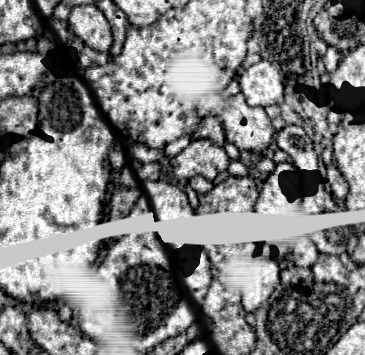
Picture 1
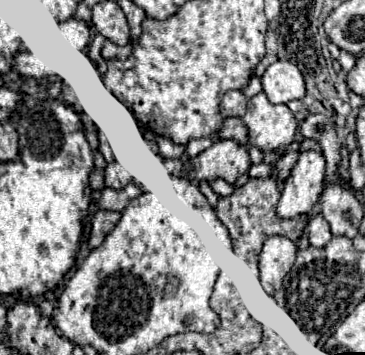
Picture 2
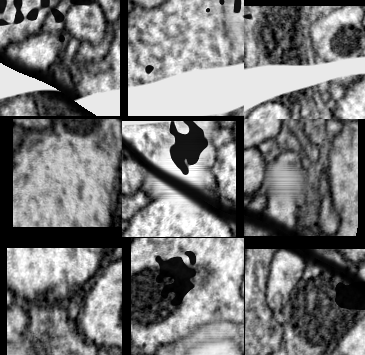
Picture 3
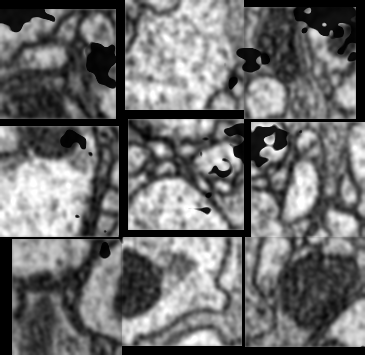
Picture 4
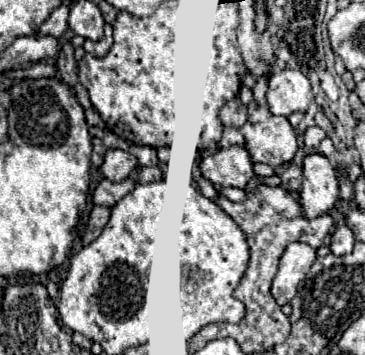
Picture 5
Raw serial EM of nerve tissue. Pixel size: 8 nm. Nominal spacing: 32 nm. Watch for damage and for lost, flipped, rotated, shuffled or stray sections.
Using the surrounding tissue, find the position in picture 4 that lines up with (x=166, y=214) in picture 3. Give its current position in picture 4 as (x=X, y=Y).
(x=168, y=195)

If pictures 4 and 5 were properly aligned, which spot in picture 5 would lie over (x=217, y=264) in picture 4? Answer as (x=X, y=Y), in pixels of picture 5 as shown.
(x=234, y=275)

